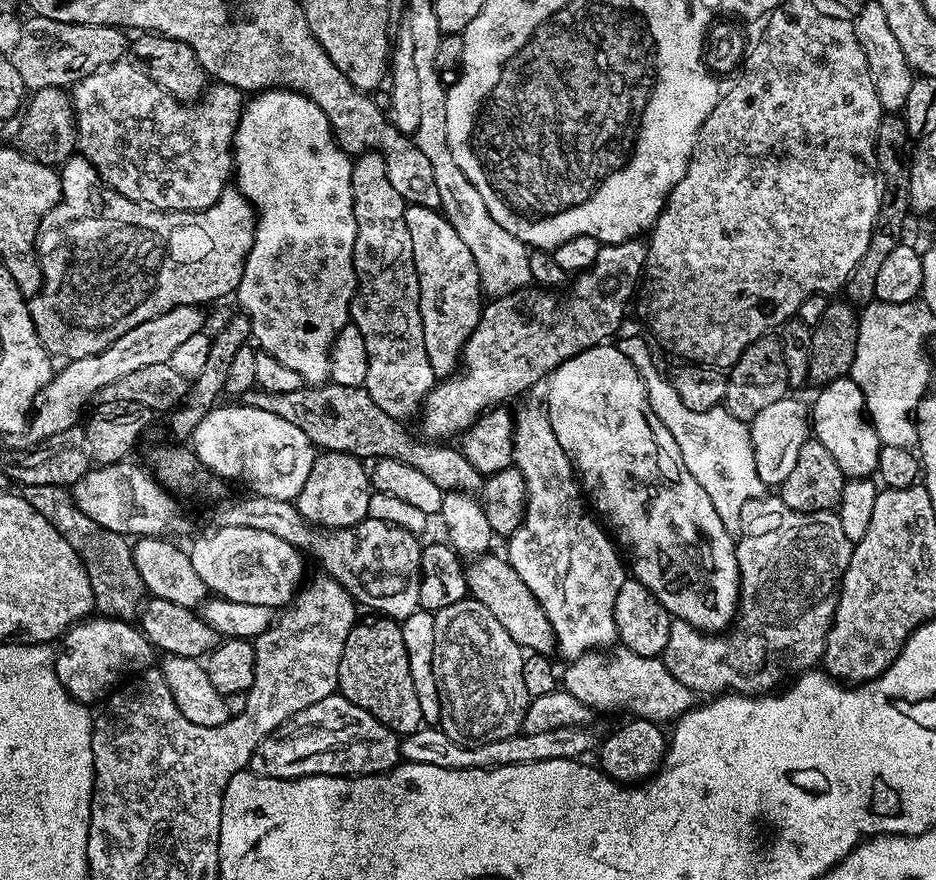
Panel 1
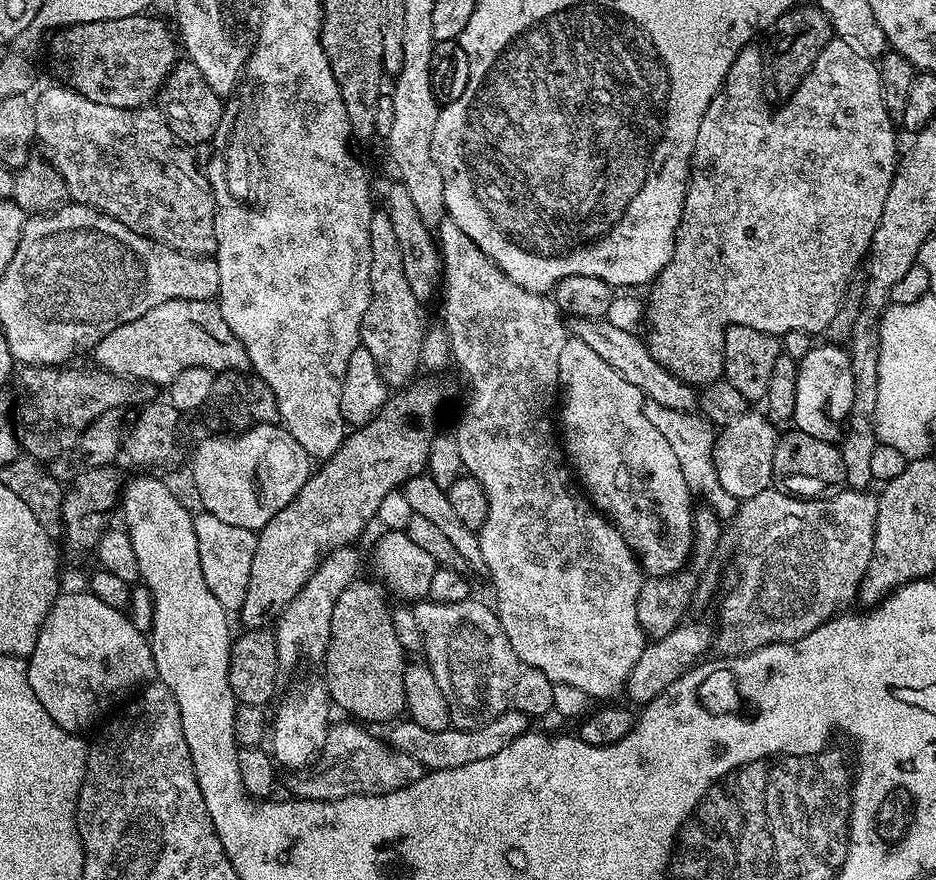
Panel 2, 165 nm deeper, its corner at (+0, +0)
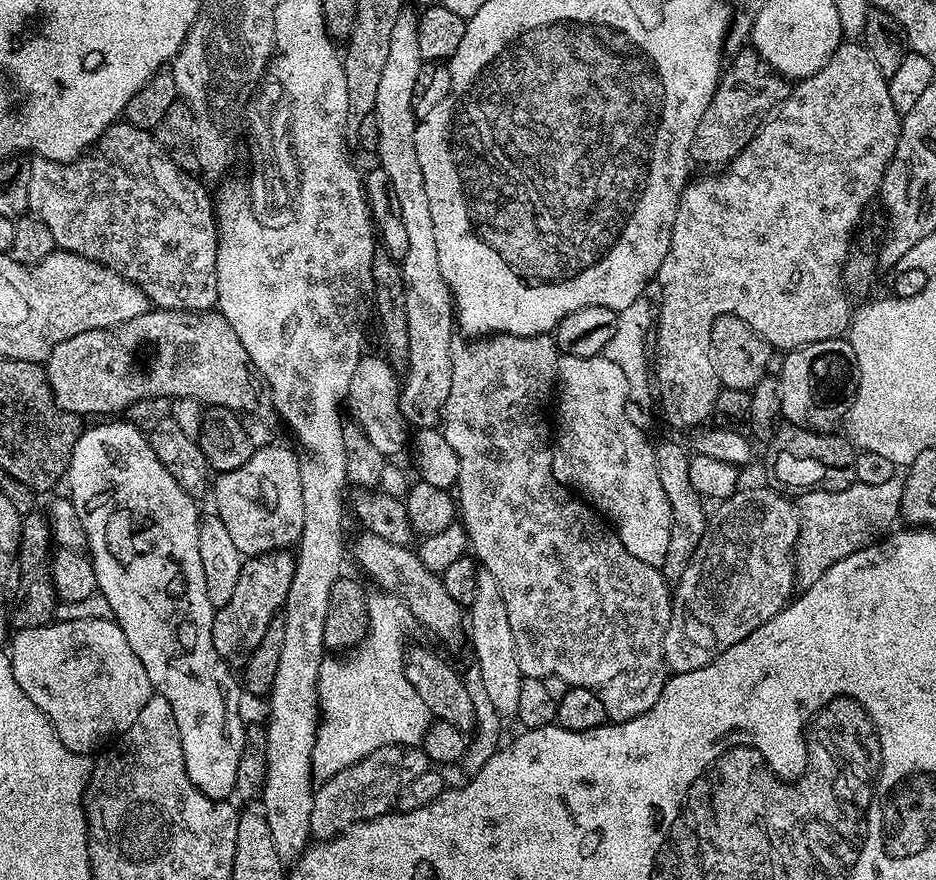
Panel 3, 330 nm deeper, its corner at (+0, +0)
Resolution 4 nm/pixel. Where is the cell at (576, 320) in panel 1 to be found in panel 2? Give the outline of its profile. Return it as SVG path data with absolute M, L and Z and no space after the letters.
M413 382L389 395L388 401L368 424L352 428L345 435L338 450L309 475L308 481L298 494L266 526L259 529L256 550L252 559L250 586L246 590L244 605L238 619L245 629L263 628L271 625L294 602L294 598L306 586L320 561L336 548L347 548L364 532L364 527L376 516L380 503L399 489L412 476L421 475L428 467L430 448L434 439L432 423L436 420L436 407L444 400L444 392L436 384Z

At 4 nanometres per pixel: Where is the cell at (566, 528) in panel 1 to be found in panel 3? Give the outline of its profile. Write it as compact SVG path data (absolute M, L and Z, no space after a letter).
M492 334L487 338L481 339L479 342L464 342L468 344L453 343L452 346L452 373L450 374L450 394L444 403L442 413L442 431L450 445L453 446L455 454L458 458L458 470L456 484L460 488L460 496L458 492L458 516L464 525L464 529L468 531L468 542L471 551L474 553L475 559L482 565L483 571L494 574L494 578L498 578L498 590L502 590L502 599L506 601L506 614L510 618L510 630L514 630L514 646L518 654L518 666L520 667L521 677L533 676L539 680L543 680L548 675L558 675L564 679L570 686L585 688L594 694L598 694L598 698L606 706L606 714L608 720L619 722L621 720L629 720L638 714L648 712L650 706L654 706L654 702L658 702L658 694L662 694L664 682L668 679L670 673L664 663L664 639L666 638L666 626L670 626L670 614L672 613L673 593L670 591L669 581L665 580L663 571L660 568L650 566L646 562L638 562L638 558L634 558L634 554L630 554L630 550L626 550L626 546L622 546L619 536L606 523L605 517L601 515L597 509L589 506L579 495L573 494L565 485L558 482L558 478L554 478L554 470L552 469L552 450L550 447L550 416L544 413L544 407L549 404L554 396L554 385L557 383L556 366L558 363L558 349L556 341L551 335L542 336L506 336L503 334Z

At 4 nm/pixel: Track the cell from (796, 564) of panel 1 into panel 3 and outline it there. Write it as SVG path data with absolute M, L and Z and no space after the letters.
M895 475L890 482L878 482L875 486L855 483L837 492L805 491L801 495L804 497L798 500L800 542L796 545L795 554L796 584L801 589L814 586L814 582L834 566L834 562L842 562L842 558L883 537L893 527L891 524L901 519L903 489L903 479Z

